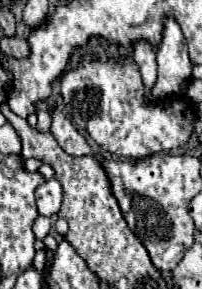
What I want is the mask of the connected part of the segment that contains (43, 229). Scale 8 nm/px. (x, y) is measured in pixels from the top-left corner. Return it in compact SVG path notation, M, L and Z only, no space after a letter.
M39 216L39 218L35 220L35 224L33 224L35 236L37 236L39 240L43 240L43 238L49 234L49 230L51 230L51 220L49 220L47 216Z

